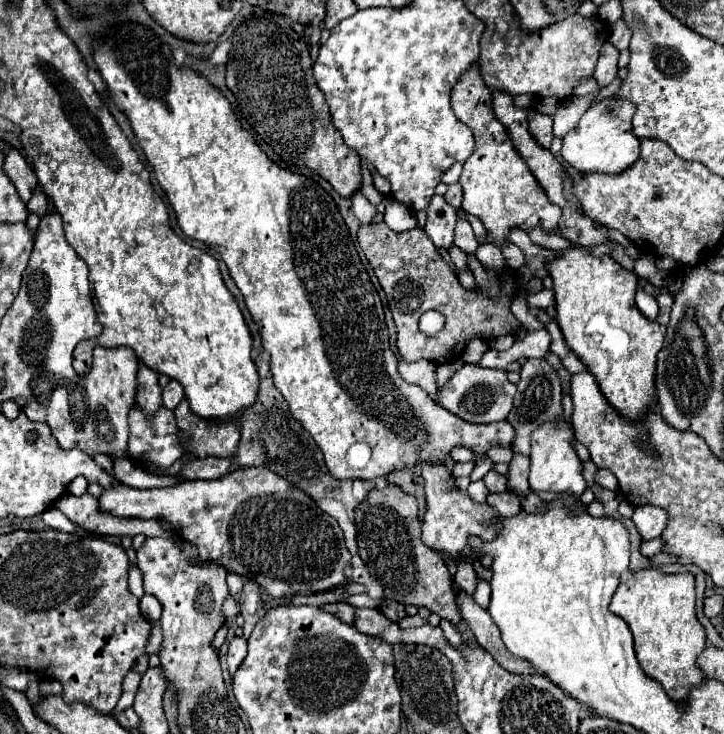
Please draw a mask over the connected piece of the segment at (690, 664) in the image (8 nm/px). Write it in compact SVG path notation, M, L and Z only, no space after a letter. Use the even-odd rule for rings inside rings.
M643 568L619 584L609 610L621 616L635 638L635 654L643 672L657 680L665 692L681 702L691 686L701 684L703 672L697 666L697 656L707 646L705 628L695 614L695 576L665 574L657 568Z

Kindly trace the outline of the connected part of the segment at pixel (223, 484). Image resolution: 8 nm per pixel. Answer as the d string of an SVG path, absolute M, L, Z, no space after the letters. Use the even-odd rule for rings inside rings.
M237 468L217 480L185 480L173 488L137 490L125 484L105 490L99 498L99 510L111 516L127 518L163 518L171 524L173 534L197 546L201 560L217 560L229 572L237 572L247 580L257 582L275 600L291 600L295 594L323 592L347 580L345 568L351 564L351 552L343 540L343 530L337 520L315 506L303 492L279 478L271 470Z

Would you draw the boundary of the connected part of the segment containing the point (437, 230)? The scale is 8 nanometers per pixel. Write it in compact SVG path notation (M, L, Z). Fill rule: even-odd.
M433 196L427 206L427 222L425 232L439 248L449 248L453 244L453 230L457 222L457 210L443 198Z

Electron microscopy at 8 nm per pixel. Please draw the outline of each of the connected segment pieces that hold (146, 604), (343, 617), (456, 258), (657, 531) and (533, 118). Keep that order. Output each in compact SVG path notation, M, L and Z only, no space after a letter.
M145 594L145 596L141 598L141 604L139 604L139 606L141 606L141 614L143 614L149 622L155 622L157 618L161 618L163 606L161 606L161 602L159 602L157 598Z
M339 602L339 604L323 604L321 610L331 612L333 616L337 616L341 622L353 624L353 606L347 602Z
M451 246L451 248L449 248L449 256L451 256L451 262L453 262L453 266L455 266L457 270L463 270L463 268L467 266L465 252L463 252L463 250L459 250L457 246Z
M637 506L631 520L635 522L643 540L653 540L665 532L669 514L657 506Z
M529 110L529 130L533 134L533 138L543 146L549 148L551 140L553 140L553 118L547 114L541 114L537 110Z

